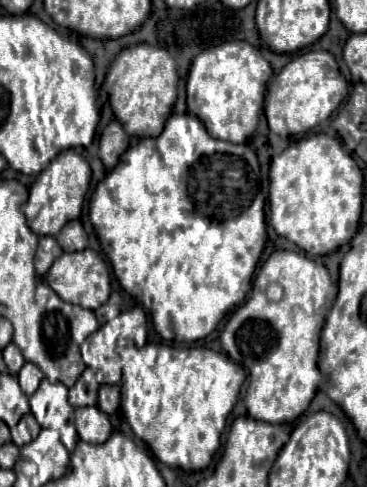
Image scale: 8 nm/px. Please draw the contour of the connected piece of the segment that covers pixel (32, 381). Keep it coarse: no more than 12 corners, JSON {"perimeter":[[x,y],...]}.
{"perimeter":[[26,363],[18,381],[26,395],[38,389],[42,377],[34,363]]}

